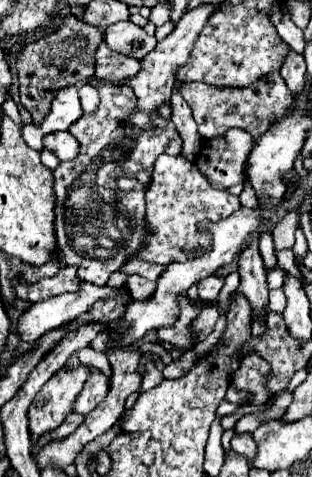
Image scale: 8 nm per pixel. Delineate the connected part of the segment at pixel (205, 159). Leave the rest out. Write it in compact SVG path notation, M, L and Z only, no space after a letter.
M228 128L222 136L204 144L196 158L200 172L212 180L218 190L244 182L244 162L252 150L252 134L242 128Z

